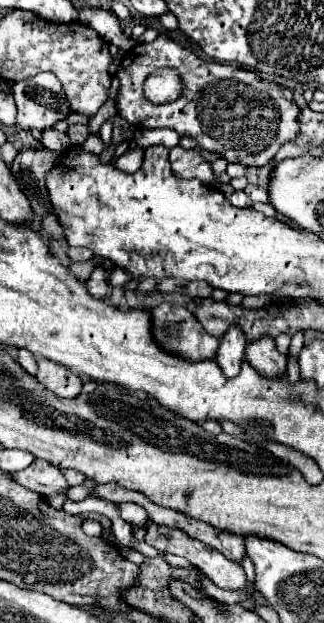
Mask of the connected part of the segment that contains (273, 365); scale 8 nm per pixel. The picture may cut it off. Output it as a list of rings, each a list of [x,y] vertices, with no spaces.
[[[260,338],[246,346],[246,362],[264,378],[282,378],[286,374],[286,356],[276,350],[272,338]]]

